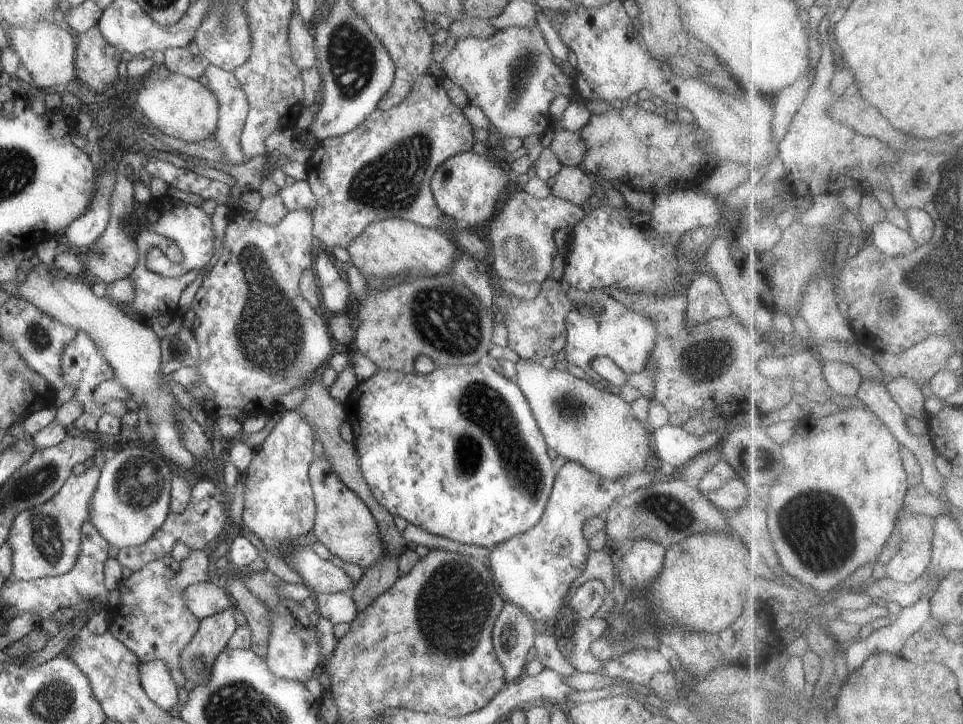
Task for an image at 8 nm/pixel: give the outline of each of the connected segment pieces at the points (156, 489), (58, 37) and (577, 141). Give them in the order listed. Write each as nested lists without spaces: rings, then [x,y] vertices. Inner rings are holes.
[[[132,446],[122,448],[118,452],[112,452],[101,468],[101,475],[90,501],[89,521],[97,528],[100,536],[116,548],[139,547],[148,542],[157,528],[166,520],[171,508],[170,491],[171,478],[173,477],[172,466],[165,461],[162,454],[151,452],[148,447]]]
[[[42,21],[35,29],[26,27],[6,27],[10,44],[16,49],[21,63],[30,72],[33,86],[45,91],[52,91],[56,86],[64,86],[77,77],[75,71],[76,38],[65,26],[55,25],[52,21]]]
[[[554,129],[555,136],[550,145],[552,152],[564,167],[582,167],[587,146],[579,131]]]

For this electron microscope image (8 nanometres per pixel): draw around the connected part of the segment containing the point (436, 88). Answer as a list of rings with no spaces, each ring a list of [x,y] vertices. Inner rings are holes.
[[[430,74],[421,76],[416,79],[411,93],[398,106],[387,111],[377,108],[360,127],[342,136],[318,142],[306,164],[307,181],[317,198],[311,215],[313,235],[318,246],[328,251],[334,246],[347,247],[369,224],[382,219],[406,219],[431,229],[449,226],[448,217],[436,204],[431,178],[445,160],[458,153],[472,151],[475,138],[472,125],[462,109],[450,100],[440,79]]]

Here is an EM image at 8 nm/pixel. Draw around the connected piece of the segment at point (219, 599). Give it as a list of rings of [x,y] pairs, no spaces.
[[[208,581],[192,583],[187,589],[184,589],[183,599],[190,612],[198,620],[234,606],[232,598],[226,590]]]

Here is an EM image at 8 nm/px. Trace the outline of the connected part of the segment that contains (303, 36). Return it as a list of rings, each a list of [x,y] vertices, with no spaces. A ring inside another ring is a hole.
[[[295,10],[289,22],[289,43],[295,63],[304,68],[318,68],[319,60],[312,26],[306,26],[300,13]]]

